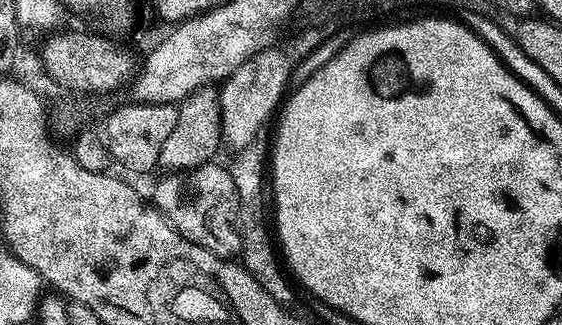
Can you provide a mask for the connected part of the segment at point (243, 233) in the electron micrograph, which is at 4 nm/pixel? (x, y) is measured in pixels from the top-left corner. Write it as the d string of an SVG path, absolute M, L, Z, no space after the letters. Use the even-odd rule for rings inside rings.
M257 137L251 140L246 147L241 148L235 154L238 156L231 163L228 163L228 170L238 194L238 232L242 238L240 262L250 277L255 279L259 287L264 288L266 294L271 295L276 303L288 305L294 299L294 291L290 288L291 280L280 262L280 255L276 250L271 228L270 231L266 228L268 195L267 192L265 195L262 190L265 187L267 190L268 187L268 143L267 140L265 143L263 139ZM270 235L272 240L270 240Z

